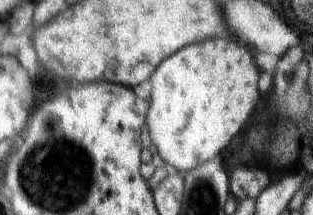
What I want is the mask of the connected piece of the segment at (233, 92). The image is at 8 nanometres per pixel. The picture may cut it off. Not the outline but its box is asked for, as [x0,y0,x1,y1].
[145,38,260,173]

